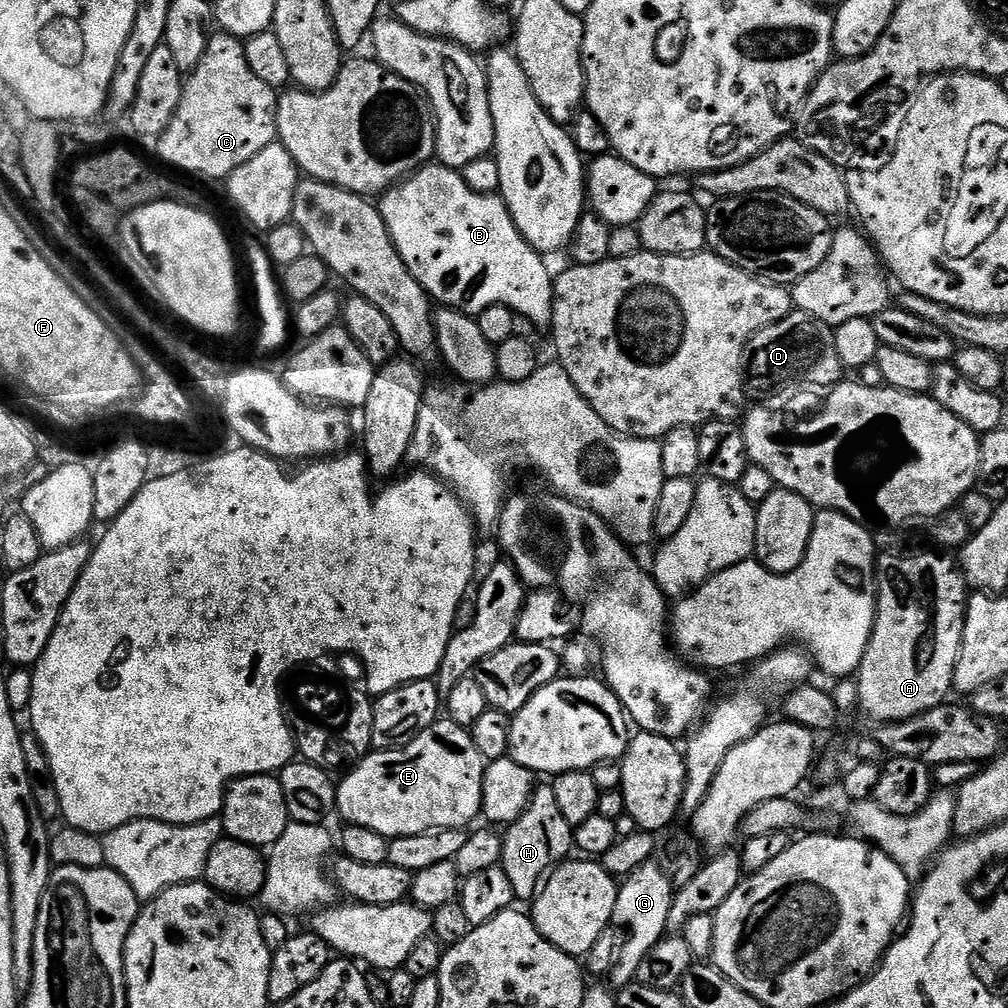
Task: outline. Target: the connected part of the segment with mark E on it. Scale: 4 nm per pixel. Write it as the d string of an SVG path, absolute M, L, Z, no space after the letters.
M441 718L402 748L369 752L347 773L349 776L344 781L339 781L335 811L338 816L340 812L341 821L378 830L378 834L389 838L417 836L441 828L464 830L475 816L481 815L485 767L486 761L482 754L478 754L478 746L474 746L471 731L458 726L452 720Z

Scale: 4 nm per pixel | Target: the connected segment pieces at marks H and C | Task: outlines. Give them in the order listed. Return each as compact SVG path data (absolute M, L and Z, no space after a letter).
M540 786L532 793L532 801L528 803L527 810L507 825L502 839L504 849L500 855L500 864L506 878L510 878L516 900L528 902L535 897L542 881L552 869L569 859L574 848L574 828L566 822L566 818L562 818L562 810L558 810L558 798L554 798L551 786Z
M213 35L198 66L183 81L176 113L155 141L156 152L172 168L223 181L277 139L277 99L277 89L266 86L262 78L254 78L243 43L235 36Z

